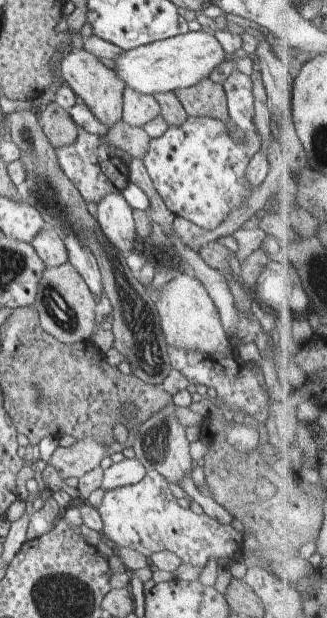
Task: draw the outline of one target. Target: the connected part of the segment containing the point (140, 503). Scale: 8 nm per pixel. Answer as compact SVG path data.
M155 470L139 483L106 492L98 511L103 524L102 538L115 548L135 550L146 559L155 552L173 552L182 563L203 569L209 559L234 561L241 556L240 541L234 539L236 530L206 514L200 516L190 508L182 509L167 481Z

